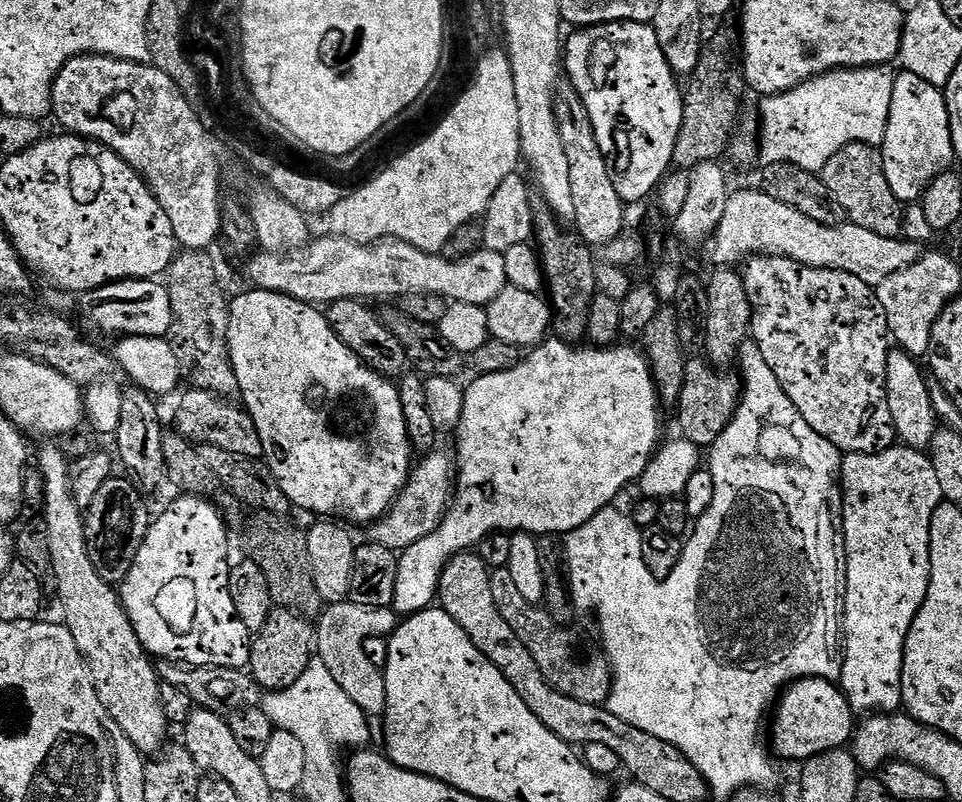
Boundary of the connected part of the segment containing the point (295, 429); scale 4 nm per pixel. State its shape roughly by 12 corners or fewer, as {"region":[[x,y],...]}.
{"region":[[252,288],[228,353],[289,505],[367,526],[408,483],[397,385]]}

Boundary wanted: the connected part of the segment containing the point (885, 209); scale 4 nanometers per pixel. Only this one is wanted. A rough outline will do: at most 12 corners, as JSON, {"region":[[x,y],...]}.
{"region":[[842,146],[822,179],[847,223],[895,240],[904,208],[884,153]]}

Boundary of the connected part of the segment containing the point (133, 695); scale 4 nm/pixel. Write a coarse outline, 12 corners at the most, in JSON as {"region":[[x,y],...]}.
{"region":[[40,452],[63,623],[142,754],[169,739],[156,664],[86,550],[70,461]]}

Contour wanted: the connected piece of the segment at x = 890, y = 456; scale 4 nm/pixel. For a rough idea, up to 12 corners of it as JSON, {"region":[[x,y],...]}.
{"region":[[850,452],[842,674],[856,714],[903,705],[930,586],[931,455]]}

